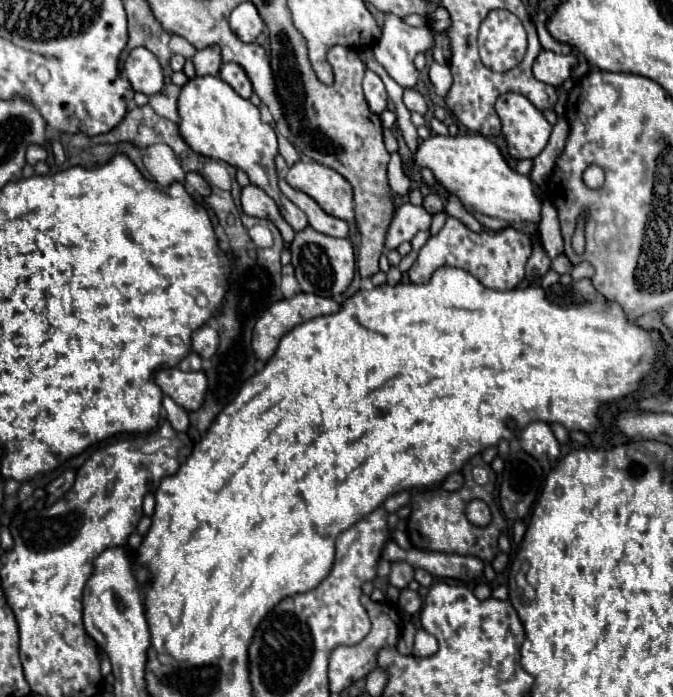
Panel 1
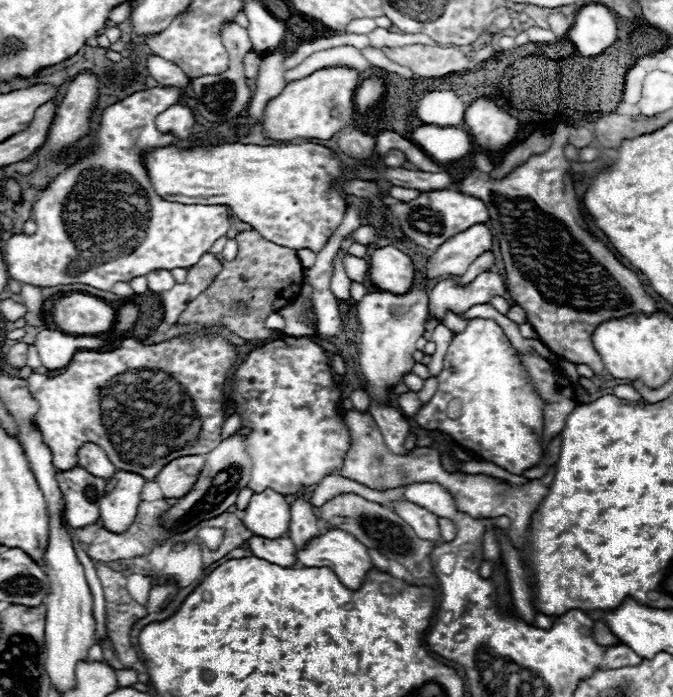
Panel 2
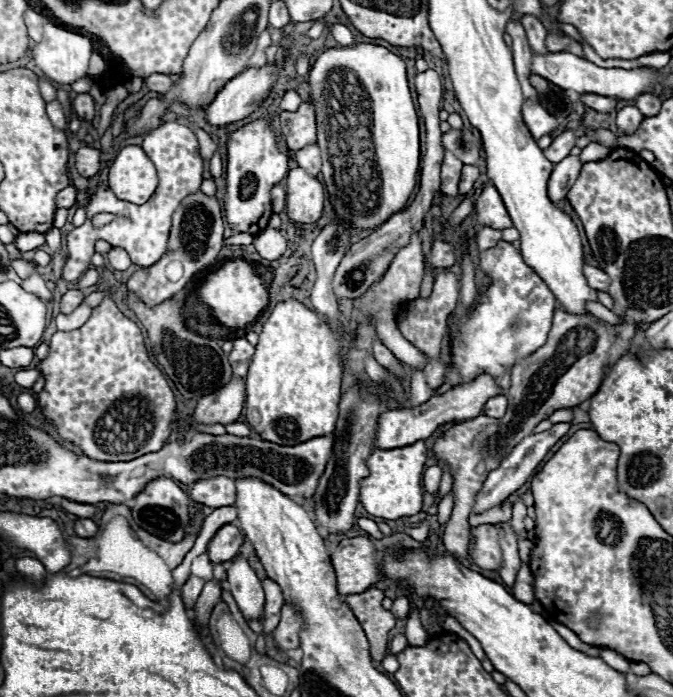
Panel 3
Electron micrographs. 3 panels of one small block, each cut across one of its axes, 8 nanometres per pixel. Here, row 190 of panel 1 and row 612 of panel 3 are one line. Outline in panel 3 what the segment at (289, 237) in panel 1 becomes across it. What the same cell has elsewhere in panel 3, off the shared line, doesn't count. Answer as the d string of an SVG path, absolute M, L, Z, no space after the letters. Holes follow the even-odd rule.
M236 556L232 560L232 566L228 570L228 584L230 584L230 592L234 600L238 602L244 618L262 622L266 598L264 598L262 582L256 576L256 572L248 566L246 558Z

